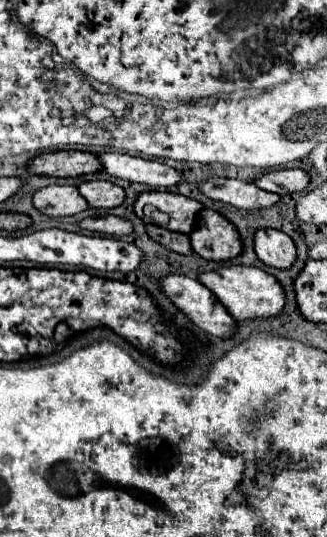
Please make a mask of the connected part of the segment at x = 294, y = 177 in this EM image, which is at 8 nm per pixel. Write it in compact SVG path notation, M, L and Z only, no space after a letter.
M275 169L257 177L253 183L263 191L287 195L305 189L309 185L309 175L303 169Z

